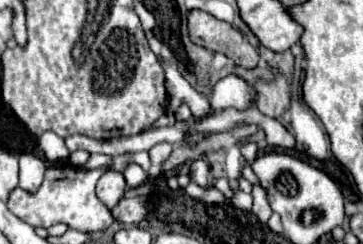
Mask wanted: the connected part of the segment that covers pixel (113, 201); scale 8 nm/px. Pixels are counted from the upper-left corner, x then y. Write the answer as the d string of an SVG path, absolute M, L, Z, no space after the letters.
M106 172L100 180L98 180L98 186L96 186L96 192L98 192L98 198L112 210L124 196L124 192L128 190L126 186L126 180L120 172Z

